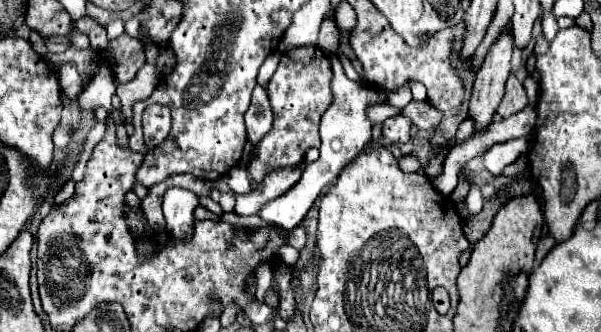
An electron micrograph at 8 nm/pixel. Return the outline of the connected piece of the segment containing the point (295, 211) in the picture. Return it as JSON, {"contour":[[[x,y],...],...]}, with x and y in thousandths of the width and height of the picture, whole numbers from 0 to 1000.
{"contour":[[[552,175],[552,265],[556,265],[556,307],[552,319],[539,337],[536,367],[532,367],[532,410],[536,410],[536,440],[532,440],[532,476],[519,494],[509,500],[502,536],[496,542],[496,554],[489,554],[489,566],[483,566],[483,578],[473,578],[469,590],[463,590],[459,602],[449,602],[446,614],[439,614],[439,627],[433,627],[429,651],[439,669],[453,669],[453,675],[466,675],[476,693],[493,687],[502,657],[509,651],[509,639],[519,627],[522,602],[532,590],[536,566],[552,554],[556,536],[562,536],[562,524],[569,518],[569,506],[576,494],[582,494],[582,482],[589,482],[602,446],[609,440],[609,428],[616,428],[616,392],[619,373],[609,349],[609,325],[616,313],[642,313],[646,295],[639,277],[626,277],[626,271],[612,271],[612,265],[599,265],[592,247],[579,241],[579,229],[572,223],[572,205],[566,193],[562,175]]]}

